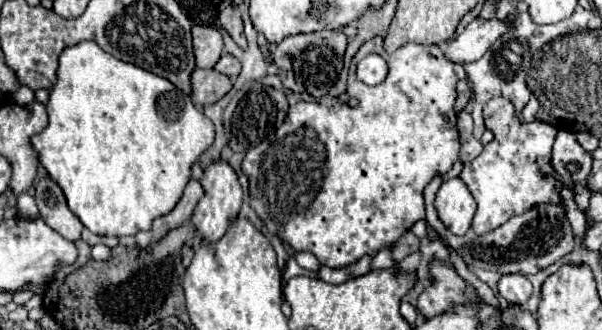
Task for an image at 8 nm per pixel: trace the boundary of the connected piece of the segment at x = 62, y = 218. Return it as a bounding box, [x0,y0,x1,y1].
[35,176,83,242]

